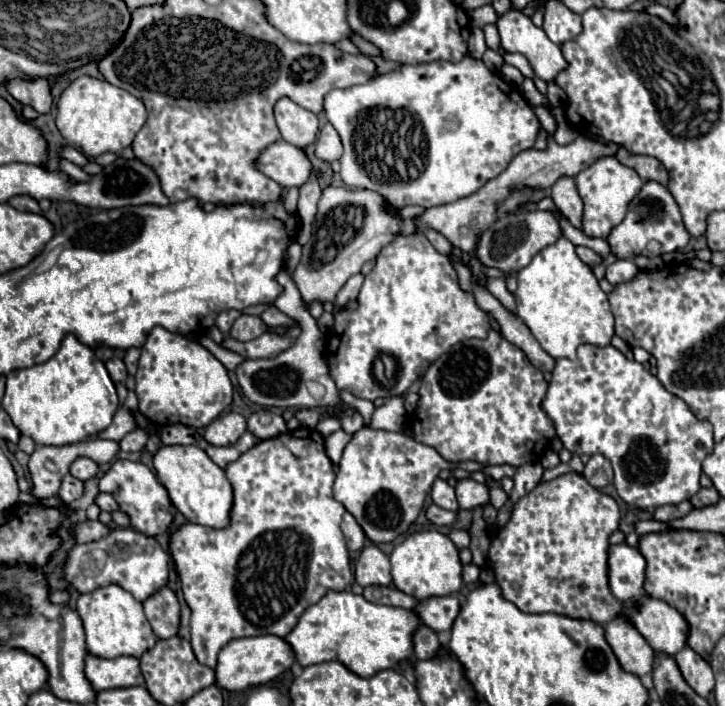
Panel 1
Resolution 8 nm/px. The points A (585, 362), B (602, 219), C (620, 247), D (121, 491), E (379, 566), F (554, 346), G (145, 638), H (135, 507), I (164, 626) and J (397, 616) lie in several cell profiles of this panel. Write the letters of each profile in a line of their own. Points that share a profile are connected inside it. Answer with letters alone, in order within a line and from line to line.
A
B
C
D H
E
F
G
I
J

